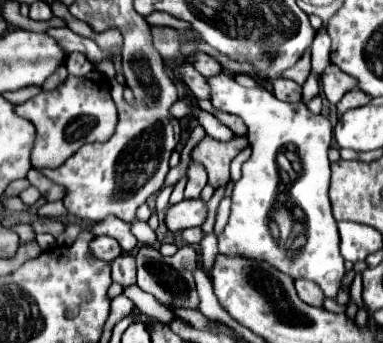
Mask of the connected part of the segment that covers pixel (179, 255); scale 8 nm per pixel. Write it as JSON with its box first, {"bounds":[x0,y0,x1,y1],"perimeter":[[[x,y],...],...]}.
{"bounds":[136,245,200,309],"perimeter":[[[186,245],[170,257],[162,257],[154,247],[142,247],[136,255],[138,263],[138,287],[156,297],[162,305],[170,309],[198,309],[200,299],[194,285],[192,267],[198,267],[198,251],[192,245]]]}

